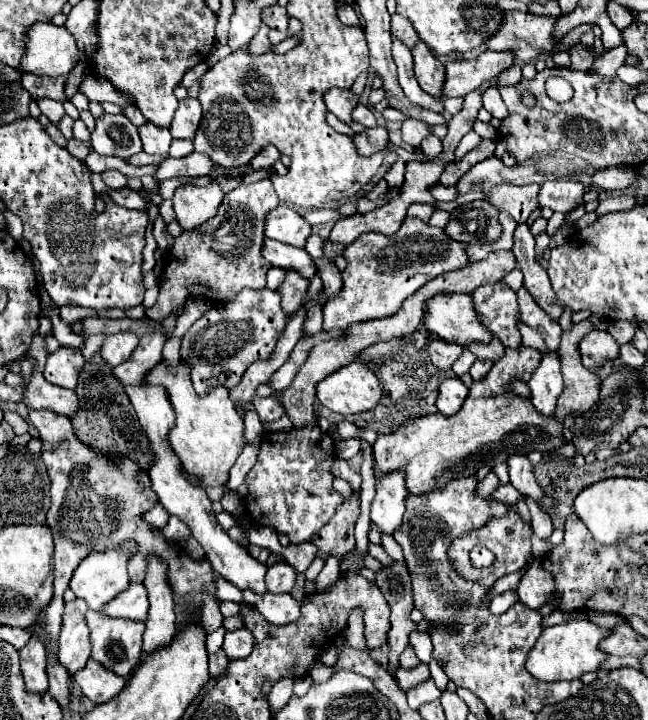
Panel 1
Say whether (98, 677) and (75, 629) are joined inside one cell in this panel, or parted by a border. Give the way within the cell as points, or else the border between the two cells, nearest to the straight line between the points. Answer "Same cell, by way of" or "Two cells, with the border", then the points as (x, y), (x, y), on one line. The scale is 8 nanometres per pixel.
Two cells, with the border (72, 675), (76, 674), (77, 670), (81, 670), (81, 668), (84, 668), (87, 665), (89, 658), (91, 657)

